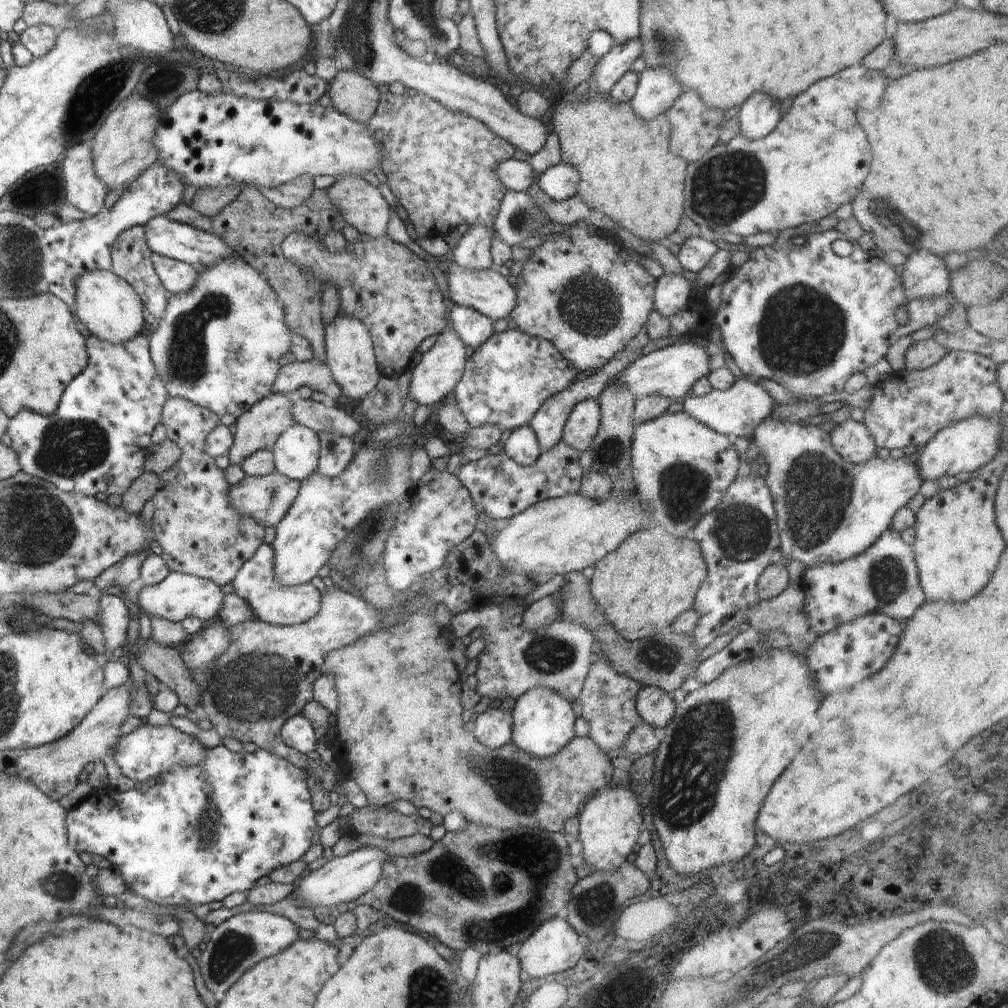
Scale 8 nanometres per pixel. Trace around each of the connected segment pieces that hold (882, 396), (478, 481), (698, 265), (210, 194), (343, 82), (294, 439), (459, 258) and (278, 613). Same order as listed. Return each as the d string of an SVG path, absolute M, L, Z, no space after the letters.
M948 351L940 362L922 370L892 371L892 373L873 386L873 393L865 408L864 424L872 435L878 448L905 448L906 446L923 447L937 432L950 423L970 418L971 416L994 417L1002 415L1004 404L997 379L997 364L990 358L966 351Z
M560 441L554 448L536 460L532 466L522 466L513 462L501 451L499 454L487 455L480 460L466 462L460 466L458 480L470 492L475 510L480 517L491 521L509 520L530 506L545 499L574 495L579 493L583 478L580 464L581 453L576 448Z
M702 236L688 238L680 248L680 254L677 258L680 266L688 276L694 278L700 274L708 265L710 258L716 254L719 249L710 241Z
M218 186L218 188L199 188L194 194L190 208L206 218L218 215L226 206L230 205L240 194L241 188Z
M339 71L338 76L329 83L327 93L332 99L332 108L344 116L348 116L350 120L358 122L358 124L367 124L368 120L375 114L381 94L377 90L377 86L372 84L364 76L356 74L356 72Z
M294 424L286 428L273 447L275 471L286 478L304 481L319 464L319 435Z
M472 224L453 248L453 263L460 268L470 268L470 270L491 269L493 262L490 246L494 236L495 232L490 226Z
M272 545L262 546L247 560L231 582L234 592L249 604L256 619L271 625L295 625L316 616L320 610L321 594L312 583L286 586L275 577L275 554Z

